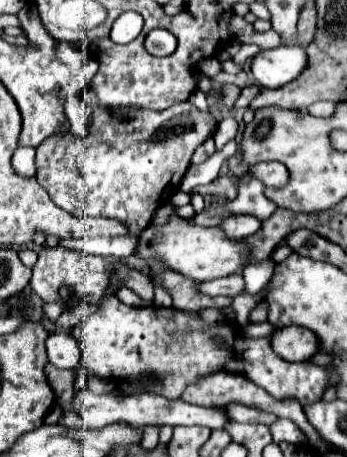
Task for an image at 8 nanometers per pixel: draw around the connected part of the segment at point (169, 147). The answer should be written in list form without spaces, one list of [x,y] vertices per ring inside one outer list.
[[[237,85],[223,87],[223,103],[213,111],[217,119],[211,123],[189,101],[163,111],[139,107],[111,109],[101,105],[97,95],[87,89],[81,97],[93,111],[87,137],[79,139],[71,129],[47,137],[37,147],[37,183],[63,211],[75,217],[117,217],[129,221],[133,233],[139,235],[149,225],[153,213],[179,189],[193,151],[217,131],[219,115],[233,109],[239,93]]]

